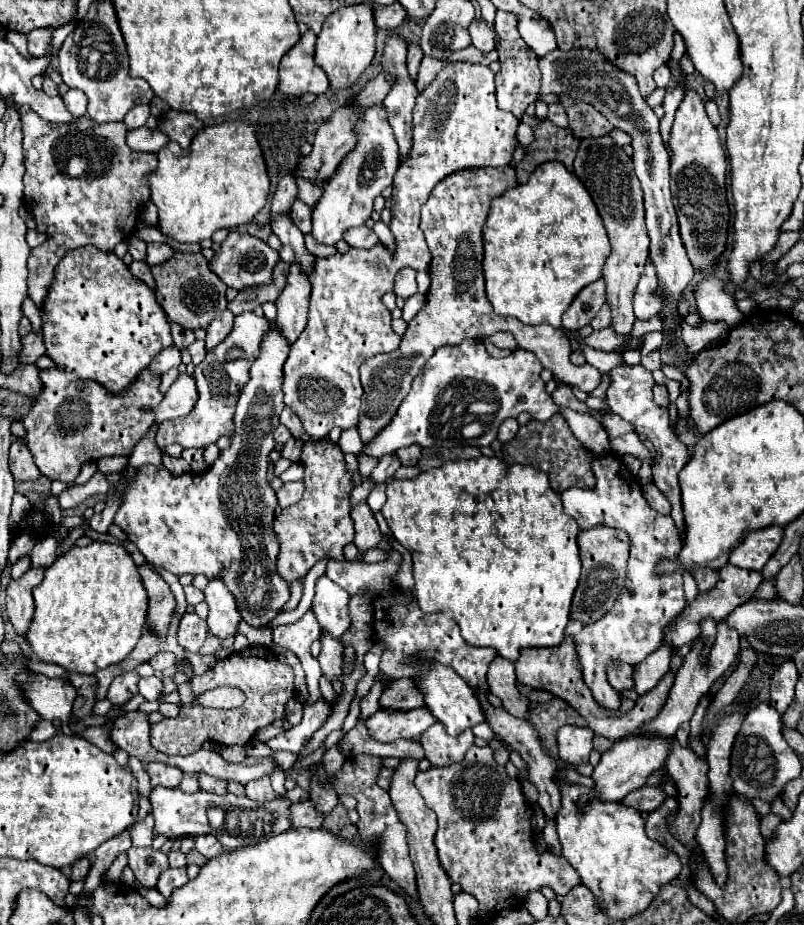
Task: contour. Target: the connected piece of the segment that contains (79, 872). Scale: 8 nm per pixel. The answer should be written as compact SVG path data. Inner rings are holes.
M85 856L85 858L75 860L73 866L71 866L71 876L69 876L69 880L73 880L73 882L77 882L77 880L85 880L87 874L89 874L89 868L91 868L91 858Z

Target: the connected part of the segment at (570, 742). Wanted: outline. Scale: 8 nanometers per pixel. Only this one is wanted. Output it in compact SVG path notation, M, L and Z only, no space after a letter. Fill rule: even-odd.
M563 726L557 732L559 756L569 766L579 766L589 762L593 750L593 730L579 726Z

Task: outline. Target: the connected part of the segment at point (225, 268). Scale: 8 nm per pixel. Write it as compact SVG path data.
M231 230L225 242L221 244L219 252L209 260L209 268L229 286L235 290L247 288L247 286L261 286L271 282L271 274L275 264L279 262L279 254L267 246L267 242L251 236L251 234L241 234L237 230Z

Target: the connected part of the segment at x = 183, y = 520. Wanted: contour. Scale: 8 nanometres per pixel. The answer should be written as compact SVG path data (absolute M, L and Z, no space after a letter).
M275 324L265 332L261 342L261 352L251 366L251 380L241 390L237 412L235 412L235 436L227 450L213 462L205 472L189 472L183 476L173 476L165 466L139 466L135 476L127 480L127 490L121 494L121 506L115 514L115 524L123 528L127 538L139 548L139 552L153 566L165 568L177 576L181 574L207 574L207 578L221 576L235 594L237 608L247 624L267 626L289 600L289 588L281 582L277 574L277 538L273 538L273 518L277 496L271 490L265 472L267 456L275 448L273 428L279 426L279 414L283 410L283 364L289 356L289 342L279 332Z

